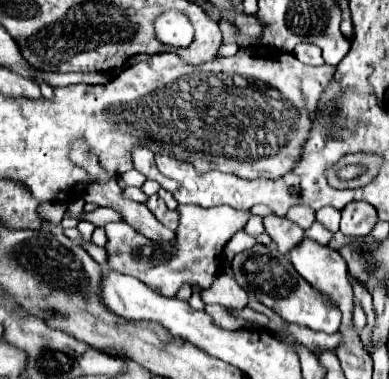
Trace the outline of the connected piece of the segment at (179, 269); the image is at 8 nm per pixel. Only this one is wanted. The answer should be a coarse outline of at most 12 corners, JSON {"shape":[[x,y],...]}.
{"shape":[[180,204],[174,242],[106,224],[108,266],[164,296],[218,278],[250,210]]}

